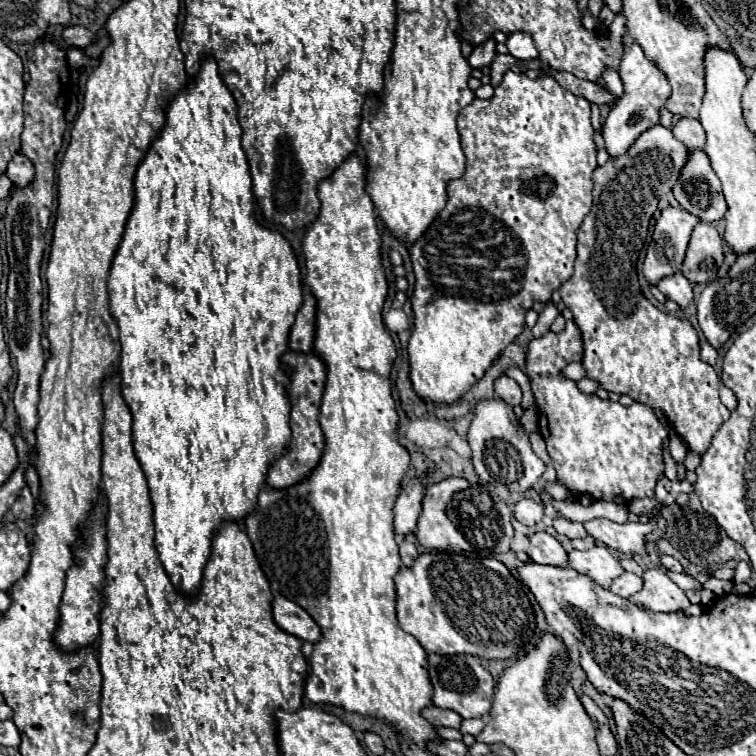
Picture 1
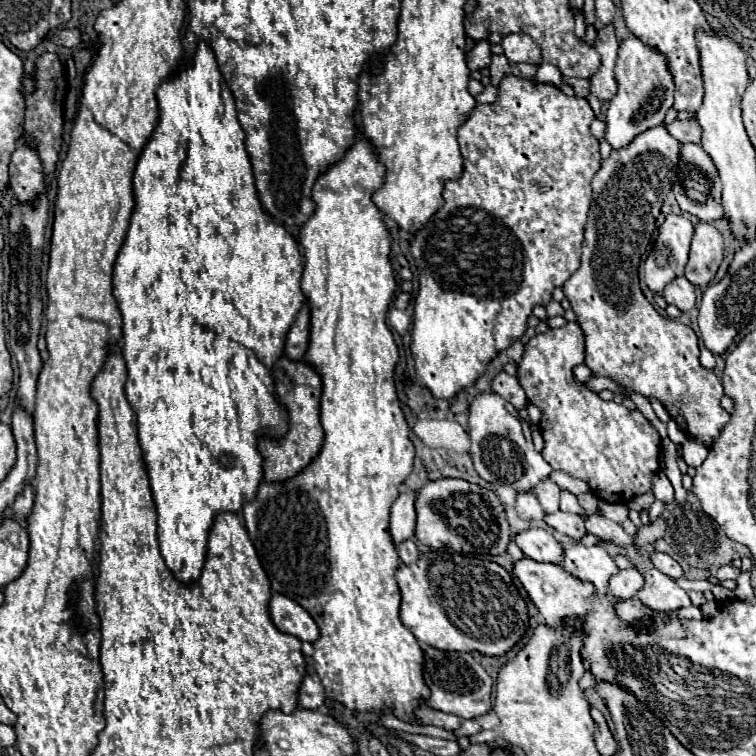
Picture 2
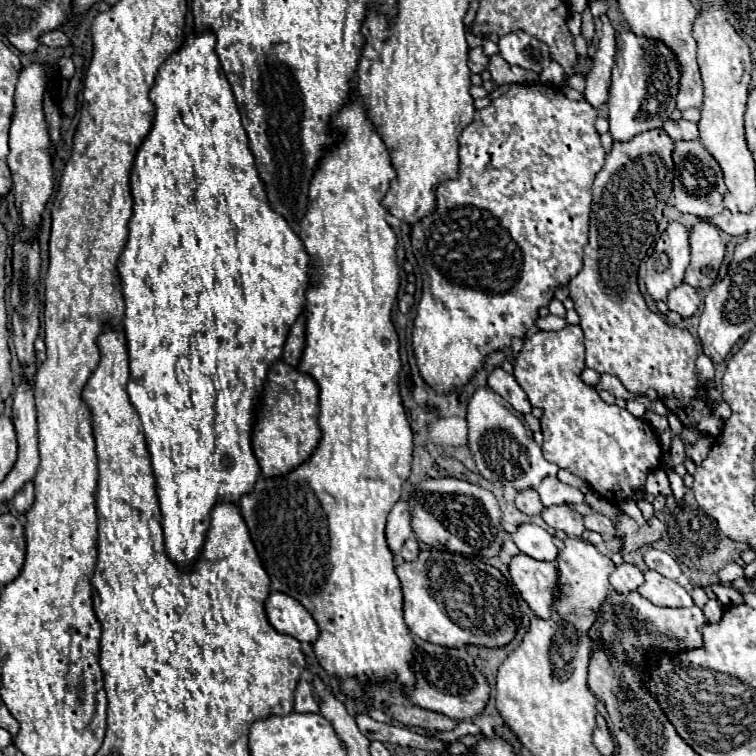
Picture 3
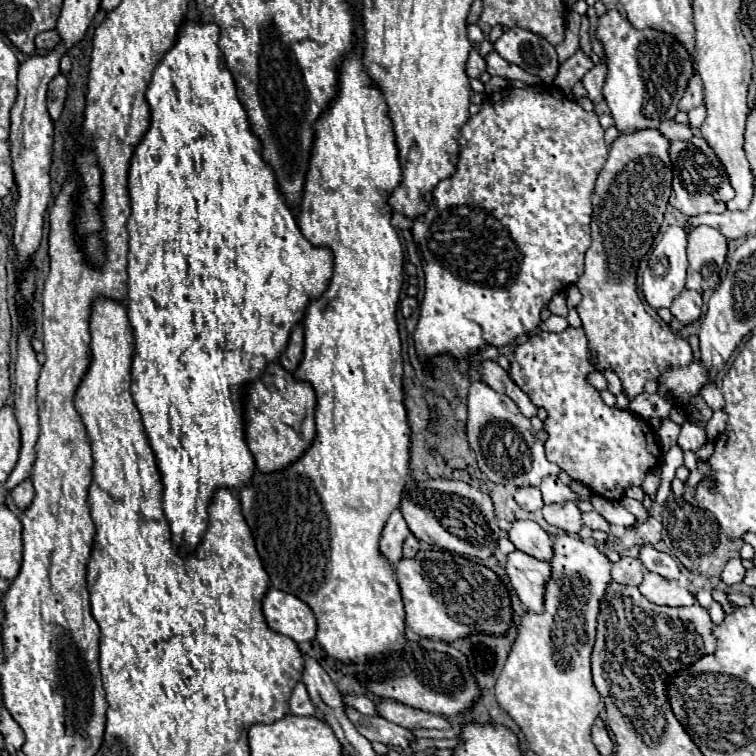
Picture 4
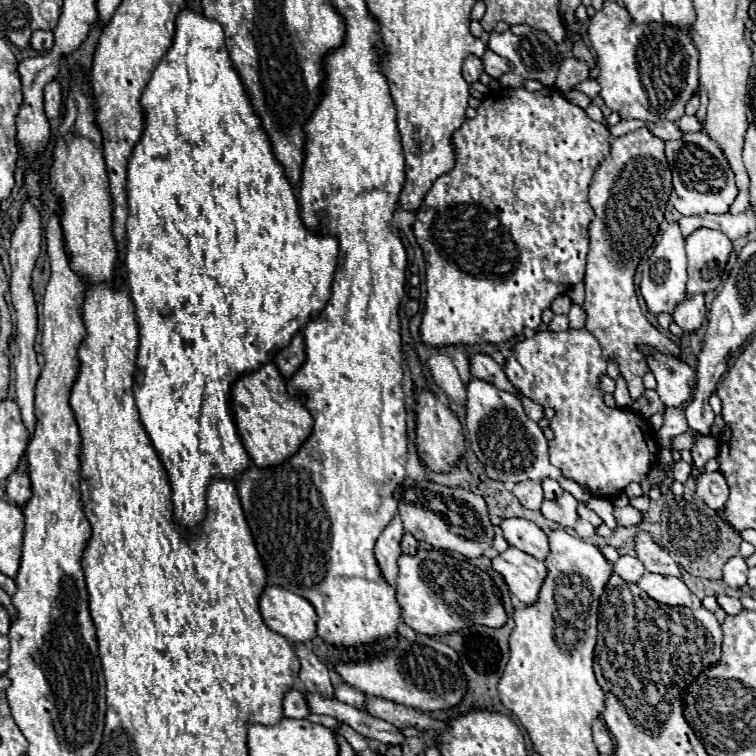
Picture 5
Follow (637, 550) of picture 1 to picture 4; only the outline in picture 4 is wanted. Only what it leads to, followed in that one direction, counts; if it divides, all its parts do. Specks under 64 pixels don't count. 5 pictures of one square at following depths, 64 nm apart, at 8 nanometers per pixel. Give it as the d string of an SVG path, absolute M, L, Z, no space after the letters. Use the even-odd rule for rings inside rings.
M584 512L582 514L582 520L584 520L584 524L586 526L590 526L592 530L604 530L604 532L608 532L608 522L598 514L598 512Z

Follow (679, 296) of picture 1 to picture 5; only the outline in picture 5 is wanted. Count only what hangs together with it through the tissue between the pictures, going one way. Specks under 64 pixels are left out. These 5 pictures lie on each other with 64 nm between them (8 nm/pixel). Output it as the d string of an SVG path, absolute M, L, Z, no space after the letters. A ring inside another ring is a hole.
M696 294L692 298L686 298L682 304L676 306L672 318L682 328L684 334L692 334L692 332L700 330L702 322L706 320L704 294Z

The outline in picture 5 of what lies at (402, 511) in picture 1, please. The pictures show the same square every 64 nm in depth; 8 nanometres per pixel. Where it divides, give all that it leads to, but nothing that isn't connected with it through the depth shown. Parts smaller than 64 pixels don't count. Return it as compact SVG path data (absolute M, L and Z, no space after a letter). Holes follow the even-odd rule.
M394 516L394 520L380 534L376 548L374 548L374 556L376 556L376 562L380 566L380 572L390 586L396 586L396 576L398 576L396 560L402 554L402 550L400 550L402 534L404 534L402 522L398 516Z

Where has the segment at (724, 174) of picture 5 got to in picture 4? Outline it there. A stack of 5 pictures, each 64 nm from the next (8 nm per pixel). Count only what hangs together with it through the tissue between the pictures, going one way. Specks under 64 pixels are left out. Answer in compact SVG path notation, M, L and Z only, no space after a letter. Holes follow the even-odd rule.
M696 134L692 140L686 142L672 142L670 144L670 160L672 160L672 170L674 170L674 194L676 194L676 208L682 214L704 214L704 212L714 212L720 214L726 210L726 202L732 200L734 192L732 186L728 184L728 174L724 172L724 166L720 164L720 158L708 142Z

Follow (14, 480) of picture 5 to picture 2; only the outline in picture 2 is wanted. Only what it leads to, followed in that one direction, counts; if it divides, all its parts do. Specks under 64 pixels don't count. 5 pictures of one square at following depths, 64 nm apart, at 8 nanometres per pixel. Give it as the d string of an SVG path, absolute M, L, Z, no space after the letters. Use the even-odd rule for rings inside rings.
M28 484L22 492L20 492L20 496L16 496L16 500L14 500L14 516L16 518L28 518L28 514L32 512L32 506L34 506L34 490L32 490L32 486Z

